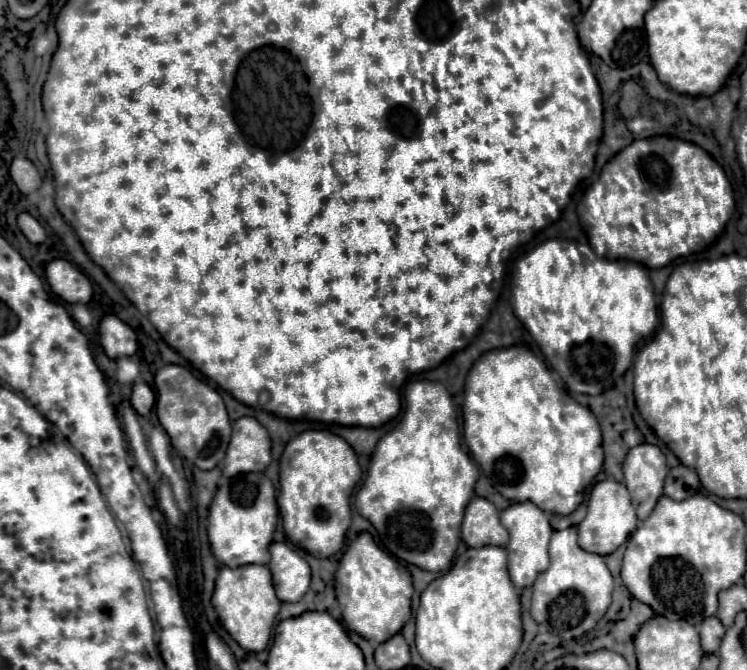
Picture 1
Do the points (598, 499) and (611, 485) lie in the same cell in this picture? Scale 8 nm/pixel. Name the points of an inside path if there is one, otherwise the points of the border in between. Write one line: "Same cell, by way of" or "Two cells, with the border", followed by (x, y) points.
Same cell, by way of (603, 491)

